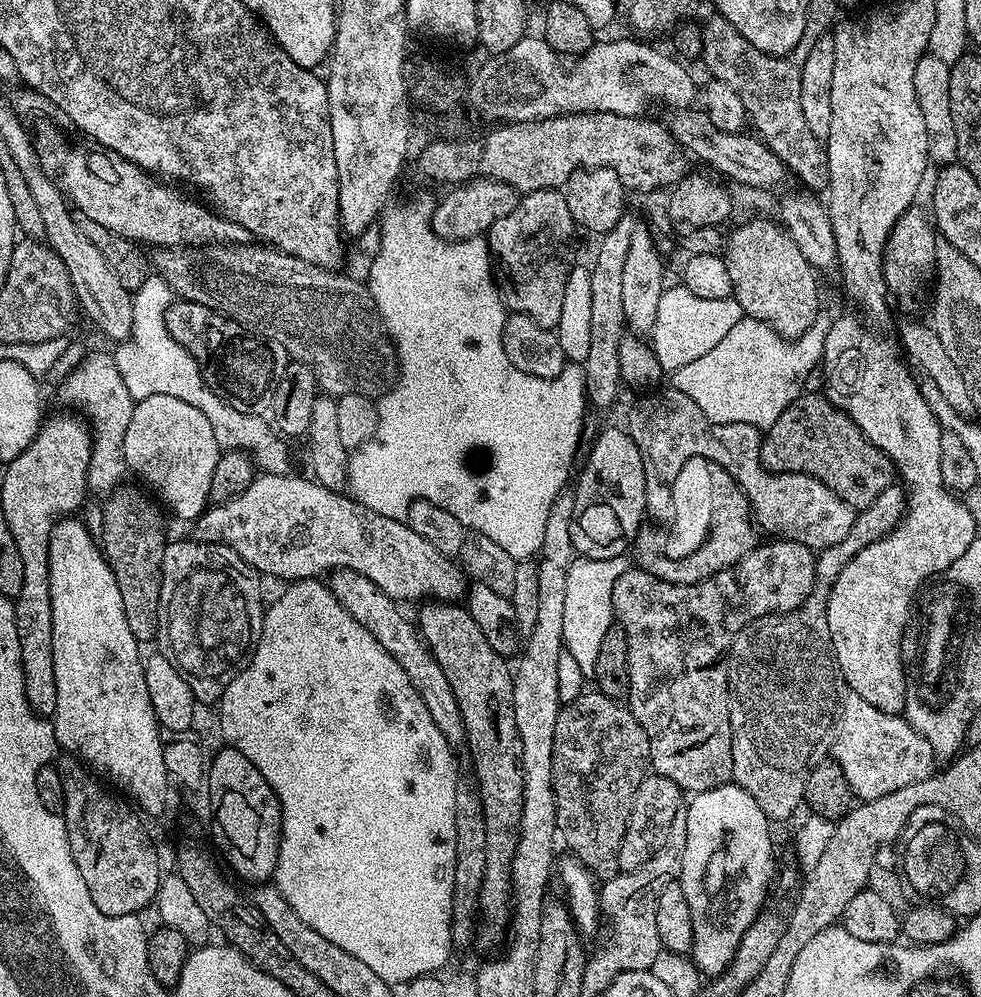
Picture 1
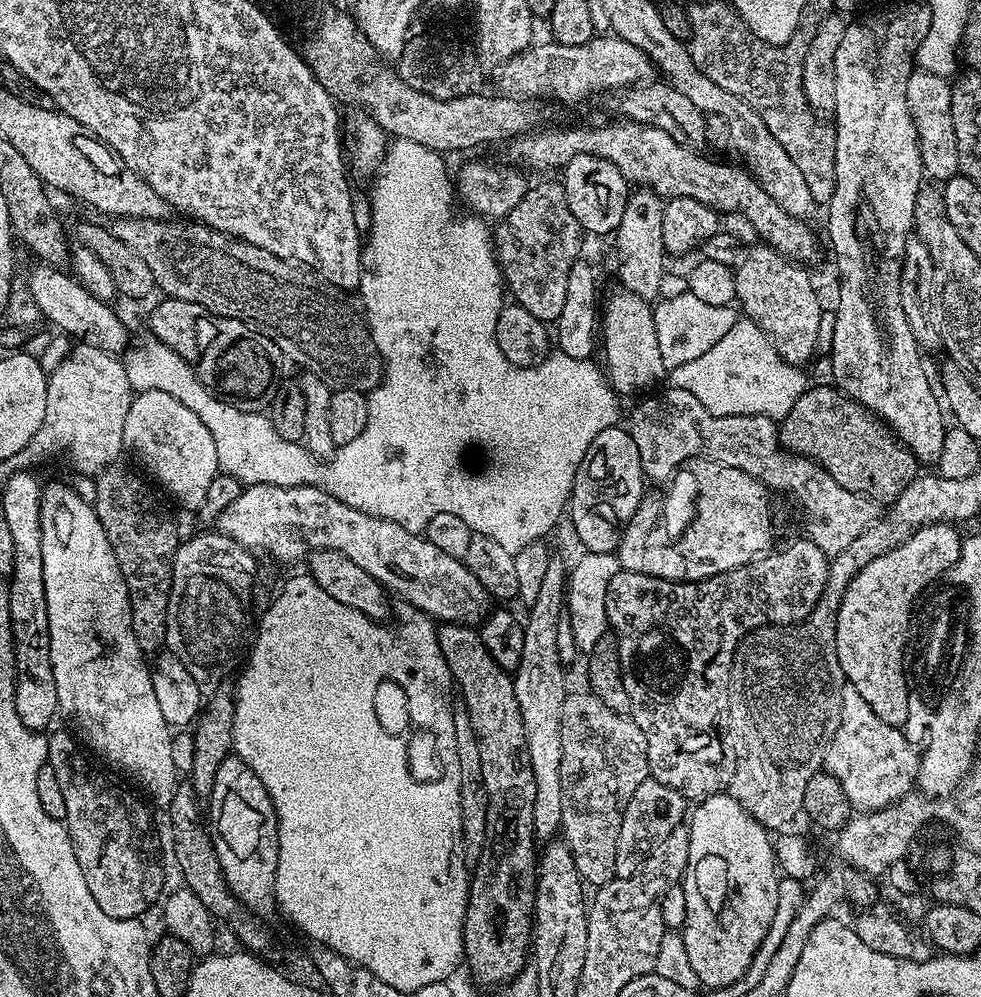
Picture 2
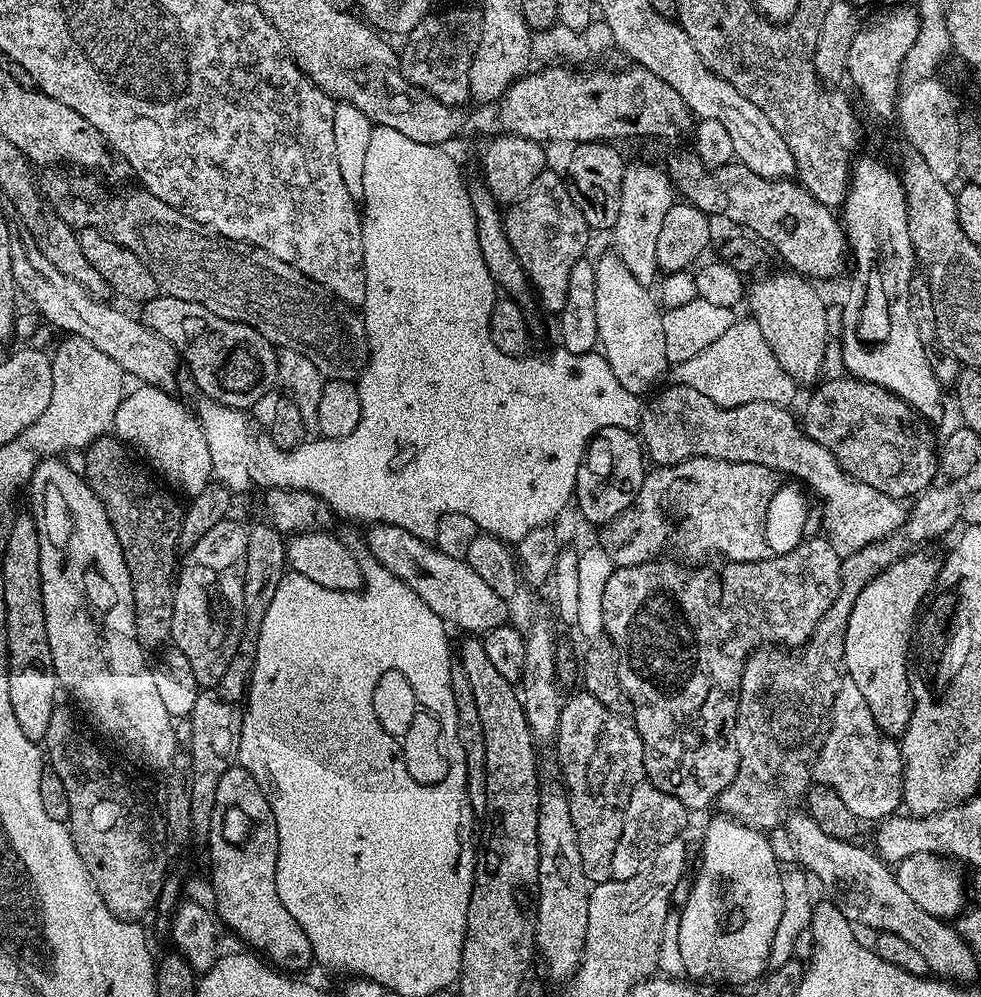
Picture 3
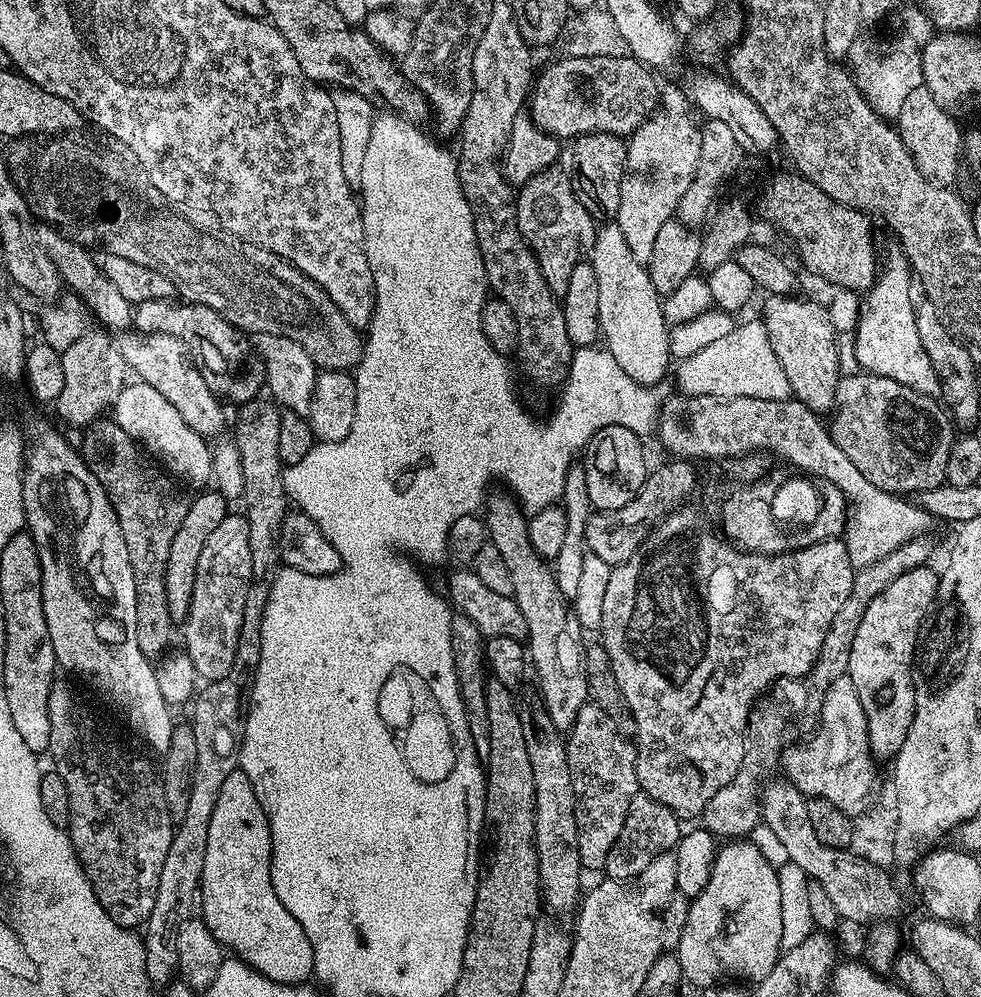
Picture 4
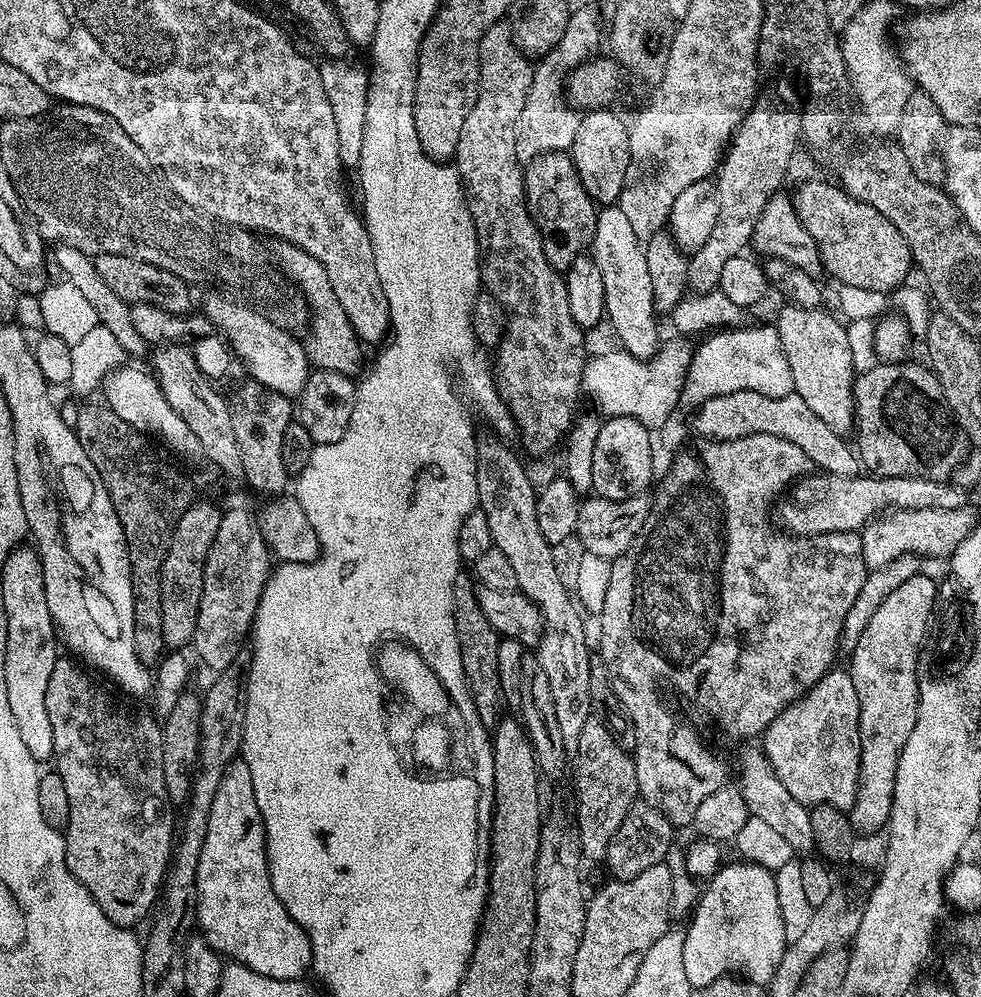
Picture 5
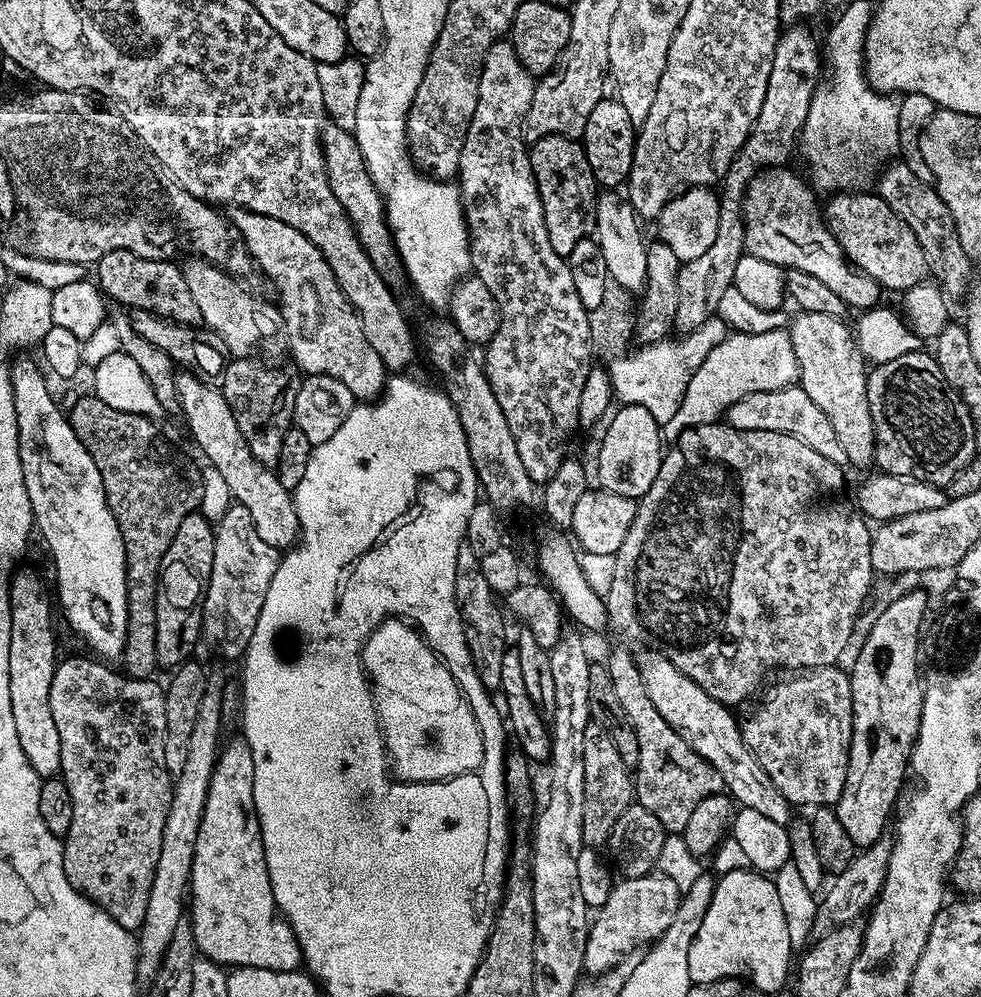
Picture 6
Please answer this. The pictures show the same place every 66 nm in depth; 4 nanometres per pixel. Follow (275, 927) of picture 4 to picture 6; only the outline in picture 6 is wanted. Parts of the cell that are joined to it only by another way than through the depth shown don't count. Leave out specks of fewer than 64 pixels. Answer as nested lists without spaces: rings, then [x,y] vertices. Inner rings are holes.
[[[243,738],[221,747],[210,778],[206,806],[198,826],[198,842],[194,846],[194,862],[190,881],[190,923],[196,939],[196,951],[203,959],[212,960],[225,969],[265,968],[275,972],[295,972],[302,957],[294,930],[280,915],[266,870],[266,854],[262,846],[262,830],[254,806],[254,754]]]

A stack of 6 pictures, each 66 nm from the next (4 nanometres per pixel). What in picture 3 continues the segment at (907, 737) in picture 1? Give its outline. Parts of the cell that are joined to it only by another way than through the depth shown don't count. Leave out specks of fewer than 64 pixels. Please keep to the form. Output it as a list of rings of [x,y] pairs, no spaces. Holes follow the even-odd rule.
[[[845,679],[836,695],[837,705],[844,704],[844,717],[837,719],[828,730],[826,742],[816,755],[816,762],[810,769],[810,776],[817,784],[830,786],[830,790],[846,802],[848,809],[854,813],[857,821],[872,820],[879,822],[893,815],[901,807],[904,798],[904,757],[900,754],[900,745],[893,737],[884,735],[874,722],[874,714],[870,714],[870,706],[866,706],[866,698],[858,691],[854,682]]]

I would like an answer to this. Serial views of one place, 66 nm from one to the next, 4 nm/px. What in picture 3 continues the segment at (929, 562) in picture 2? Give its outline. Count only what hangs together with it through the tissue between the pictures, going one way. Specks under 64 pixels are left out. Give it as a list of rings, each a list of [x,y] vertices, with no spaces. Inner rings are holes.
[[[923,551],[902,557],[878,573],[858,594],[846,622],[843,671],[858,686],[880,731],[893,738],[903,737],[912,717],[912,689],[908,686],[908,657],[914,625],[921,604],[936,584],[941,561],[923,556]]]

